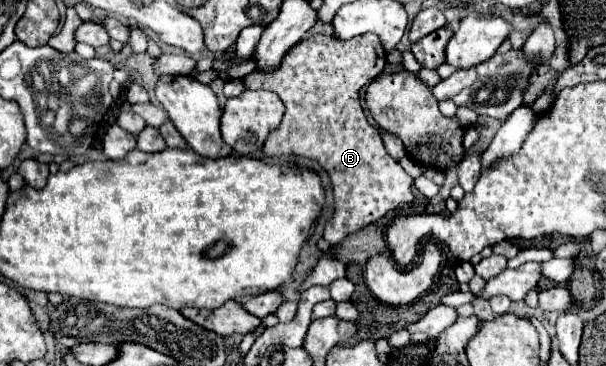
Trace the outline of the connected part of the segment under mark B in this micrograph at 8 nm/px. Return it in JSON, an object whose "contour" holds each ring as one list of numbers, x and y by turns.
{"contour":[[366,33,362,37,354,37,352,41,336,41,336,37,318,37,310,35,296,47,292,47,286,57,282,59,282,67,274,71,254,71,252,75,244,77,248,89,266,89,276,93,284,105,286,113,282,125,272,131,262,147,262,153,268,157,280,155,298,155,312,161,318,161,322,169,328,173,334,193,334,213,326,221,324,239,330,245,338,245,346,235,364,229,366,225,382,219,388,211,404,209,414,203,414,179,394,161,378,135,378,131,366,121,362,111,358,91,376,79,386,67,386,53,374,33]]}

